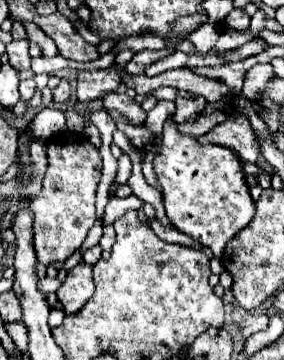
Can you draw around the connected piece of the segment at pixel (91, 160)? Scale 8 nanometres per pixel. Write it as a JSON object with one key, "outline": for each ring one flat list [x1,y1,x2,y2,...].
{"outline":[[62,132,48,140,46,146,48,170,42,180,42,192,28,198,34,214,32,234,36,246,36,258,48,266,52,262,64,262,86,240,88,230,96,222,96,188,102,176,102,156,82,132]]}

